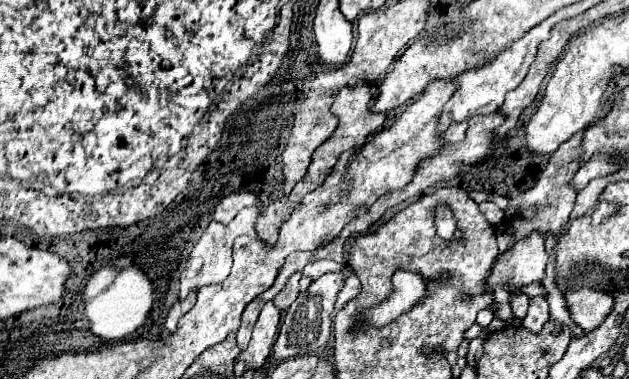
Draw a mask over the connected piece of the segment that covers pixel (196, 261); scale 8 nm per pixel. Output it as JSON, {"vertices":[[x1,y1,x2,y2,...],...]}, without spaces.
{"vertices":[[245,208,227,226,223,226,219,222,211,222,209,224,209,228,203,232,203,236,195,244,193,252,189,254,185,270,181,272,181,278,179,278,179,300,183,300,191,290,199,290,201,286,221,282,229,274,229,270,231,270,231,248,233,248,233,242,235,242,235,238,239,238,243,234,247,234,251,238,257,238,257,232,255,232,257,216,259,216,257,208]]}

